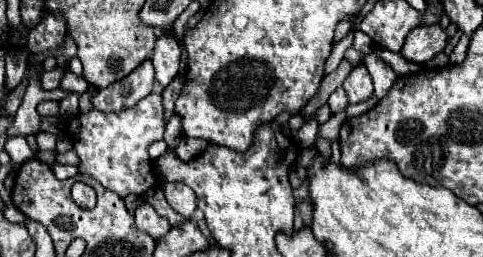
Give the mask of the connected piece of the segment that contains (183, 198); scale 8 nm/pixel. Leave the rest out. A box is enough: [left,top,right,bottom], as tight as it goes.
[164,183,196,219]

